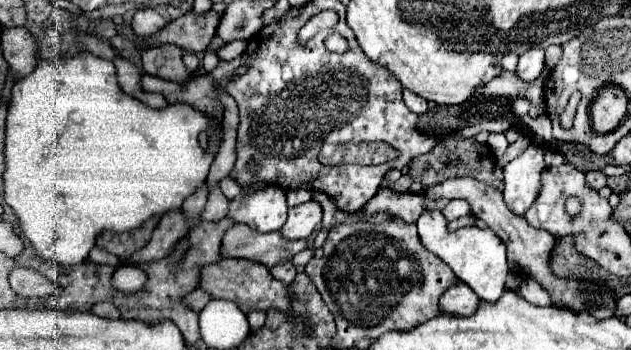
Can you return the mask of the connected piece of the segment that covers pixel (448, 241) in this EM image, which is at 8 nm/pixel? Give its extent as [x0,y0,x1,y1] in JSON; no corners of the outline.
[417,210,507,302]

